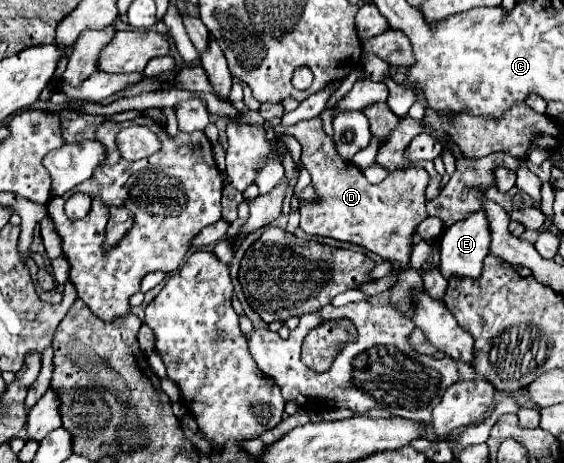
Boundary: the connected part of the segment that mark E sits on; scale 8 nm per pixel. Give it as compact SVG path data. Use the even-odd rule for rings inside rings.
M478 209L470 213L462 223L454 223L454 227L448 227L440 239L440 269L442 275L448 279L450 275L458 277L480 277L482 261L490 253L490 221L486 219L486 211Z

